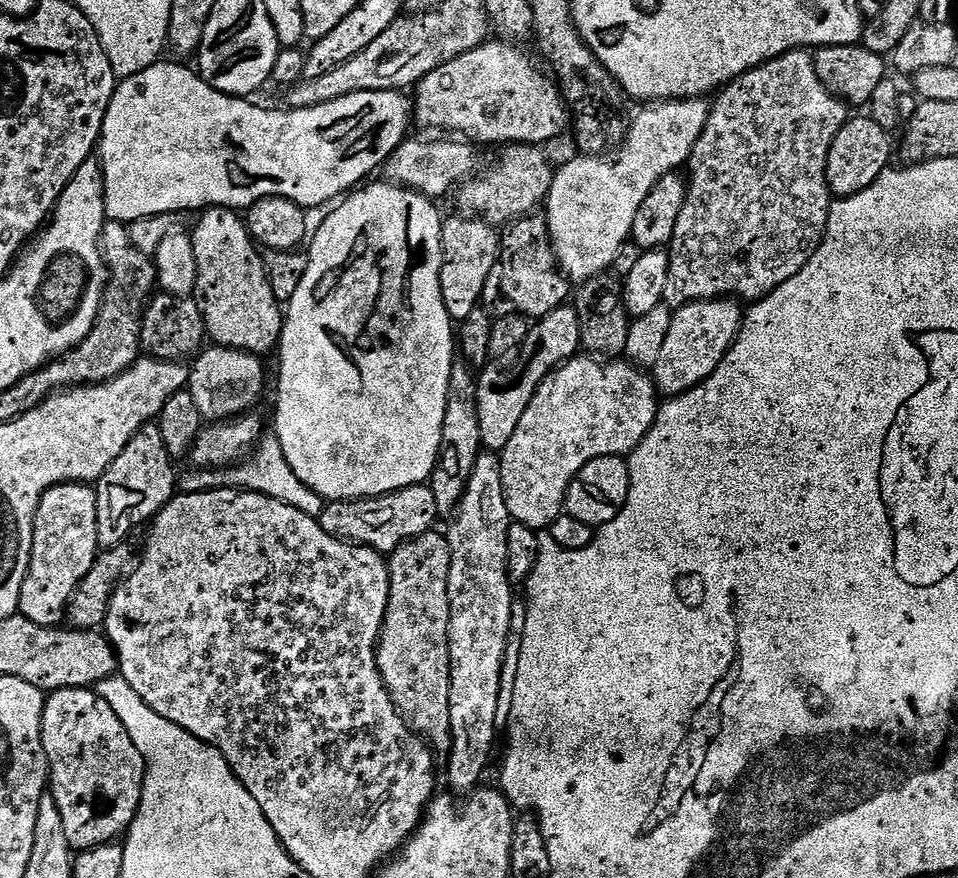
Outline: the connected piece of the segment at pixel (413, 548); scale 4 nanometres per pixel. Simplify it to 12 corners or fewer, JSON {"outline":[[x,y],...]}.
{"outline":[[440,530],[388,560],[376,661],[436,750],[452,746],[451,561]]}

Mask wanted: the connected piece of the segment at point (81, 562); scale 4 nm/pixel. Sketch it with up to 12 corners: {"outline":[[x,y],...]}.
{"outline":[[95,487],[46,490],[19,615],[65,619],[100,551]]}

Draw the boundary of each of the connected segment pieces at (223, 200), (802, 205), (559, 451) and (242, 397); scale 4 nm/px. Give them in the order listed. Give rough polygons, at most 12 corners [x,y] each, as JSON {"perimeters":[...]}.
{"perimeters":[[[183,63],[116,85],[112,222],[331,205],[404,143],[410,100],[267,112]],[[813,53],[716,98],[664,296],[763,300],[828,229]],[[580,354],[499,453],[509,517],[551,529],[594,458],[654,426],[656,381]],[[205,347],[187,386],[205,421],[255,409],[264,362]]]}

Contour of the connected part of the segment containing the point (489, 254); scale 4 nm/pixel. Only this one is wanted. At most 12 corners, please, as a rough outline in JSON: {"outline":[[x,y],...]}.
{"outline":[[472,214],[442,226],[442,298],[453,321],[481,307],[501,233]]}

